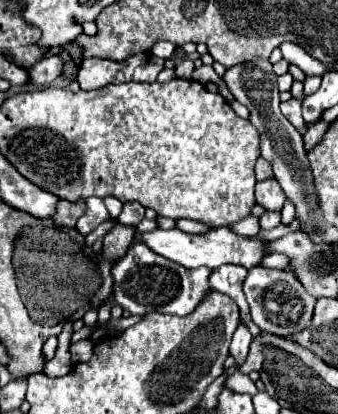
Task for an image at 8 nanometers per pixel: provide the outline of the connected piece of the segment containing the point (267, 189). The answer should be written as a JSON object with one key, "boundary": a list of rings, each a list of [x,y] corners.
{"boundary":[[[274,176],[256,184],[256,202],[262,204],[266,210],[282,210],[284,198],[286,196]]]}

